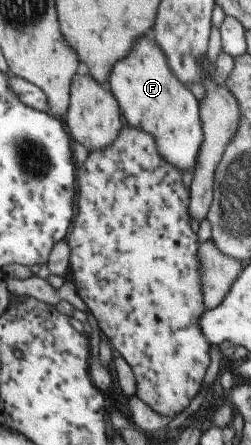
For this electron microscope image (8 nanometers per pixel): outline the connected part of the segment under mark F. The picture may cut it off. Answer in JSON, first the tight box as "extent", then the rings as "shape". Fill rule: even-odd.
{"extent":[108,39,203,171],"shape":[[[138,39],[128,57],[114,65],[108,85],[125,123],[150,133],[158,153],[174,169],[193,171],[203,139],[198,102],[188,87],[166,69],[166,61],[154,41]]]}

